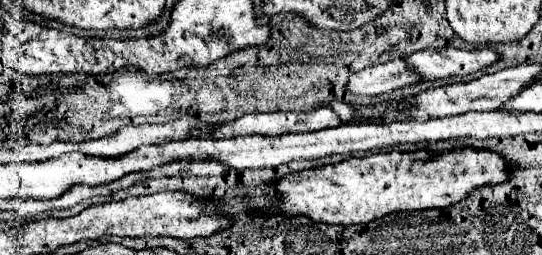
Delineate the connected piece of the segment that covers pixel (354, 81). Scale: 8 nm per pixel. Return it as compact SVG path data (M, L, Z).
M393 59L383 65L373 65L357 71L349 77L347 89L355 95L383 95L397 87L413 85L421 81L415 73L405 67L403 59Z

